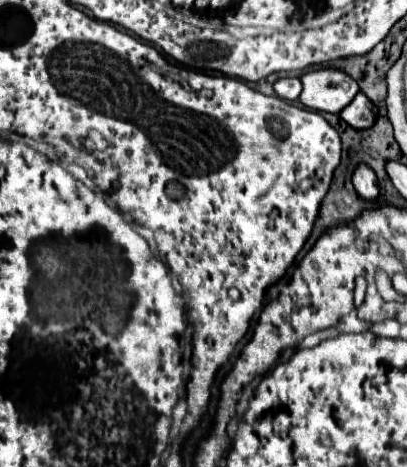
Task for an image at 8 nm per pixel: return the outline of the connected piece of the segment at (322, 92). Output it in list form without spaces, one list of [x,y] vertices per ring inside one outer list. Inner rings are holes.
[[[325,67],[301,75],[303,91],[299,95],[301,103],[315,111],[339,113],[351,99],[357,95],[359,85],[343,69]],[[349,81],[349,89],[343,89],[341,83]]]

